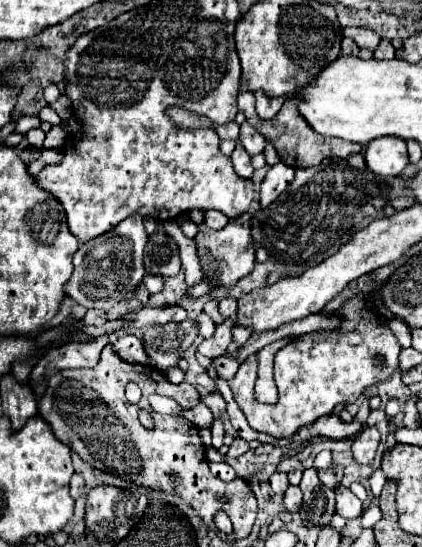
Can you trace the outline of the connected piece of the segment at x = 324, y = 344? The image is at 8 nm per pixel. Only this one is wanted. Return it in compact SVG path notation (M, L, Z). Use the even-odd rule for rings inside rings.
M353 298L353 300L349 300L345 304L343 326L339 330L335 330L335 332L313 332L313 334L305 334L305 336L301 336L299 340L287 344L283 350L279 350L275 354L275 366L273 368L275 368L275 384L279 388L279 402L275 406L259 404L255 400L255 392L253 392L253 386L255 386L255 380L257 380L257 358L255 356L247 358L241 364L239 372L229 380L229 386L231 386L231 392L233 392L235 402L239 404L239 408L243 410L243 414L247 416L247 422L249 422L249 426L253 430L271 434L275 438L289 438L301 426L309 426L317 418L321 418L323 414L333 412L333 408L339 402L345 402L345 404L355 402L363 394L363 390L367 390L369 386L373 386L373 384L377 384L381 380L387 380L397 370L399 352L401 352L399 342L395 340L395 336L391 334L389 328L385 328L385 326L379 324L379 318L371 312L369 304L363 298ZM377 358L383 358L385 360L383 366L379 366L375 362Z

